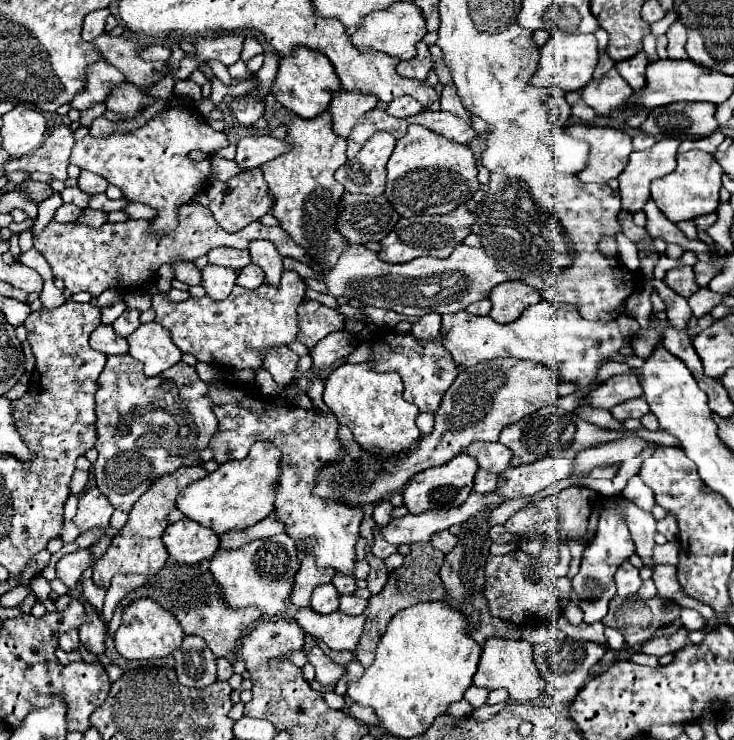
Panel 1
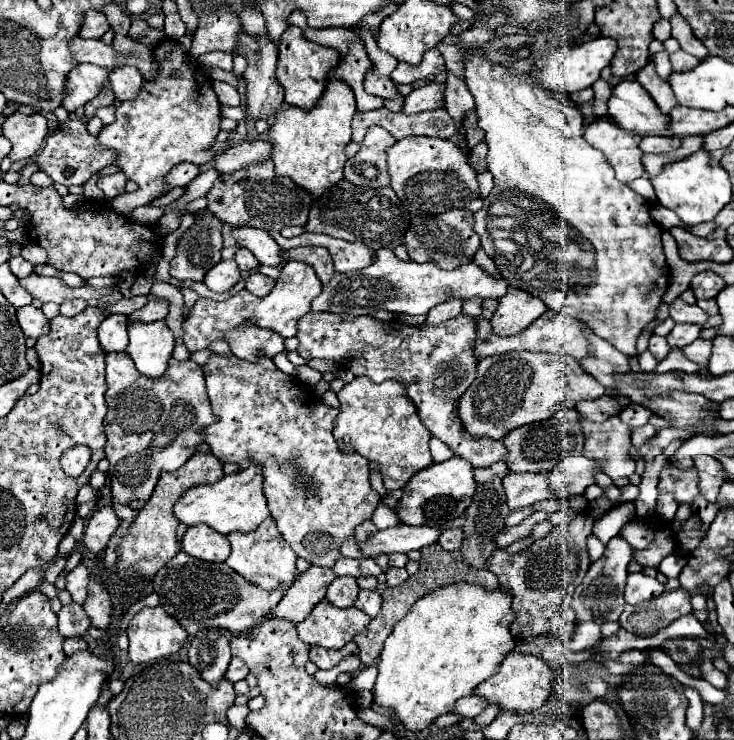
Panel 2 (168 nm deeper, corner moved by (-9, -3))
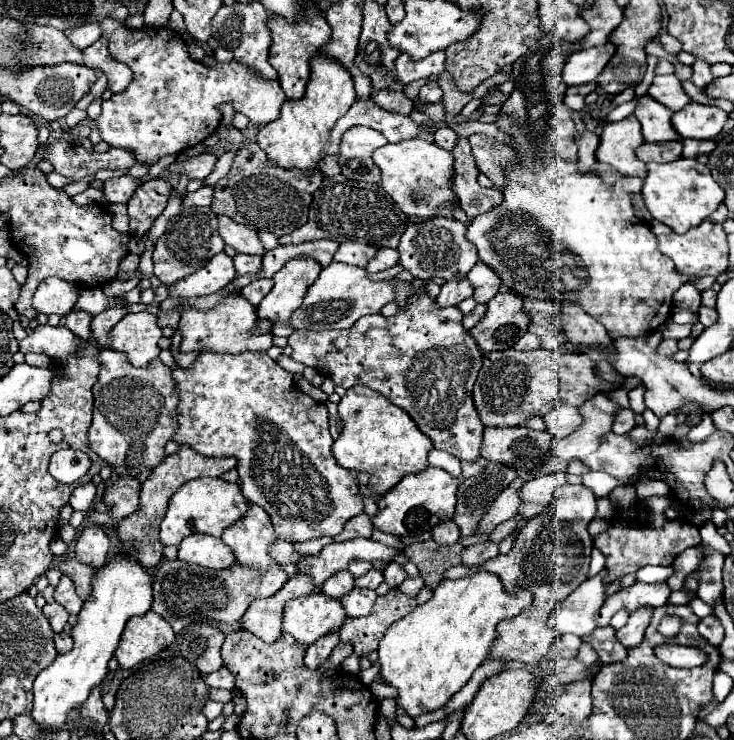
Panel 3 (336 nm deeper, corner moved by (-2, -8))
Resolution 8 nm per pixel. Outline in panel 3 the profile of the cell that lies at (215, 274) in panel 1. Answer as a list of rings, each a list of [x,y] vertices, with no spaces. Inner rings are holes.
[[[225,252],[213,256],[199,272],[183,278],[177,284],[169,286],[169,298],[191,298],[191,296],[209,296],[219,292],[235,278],[233,258]]]

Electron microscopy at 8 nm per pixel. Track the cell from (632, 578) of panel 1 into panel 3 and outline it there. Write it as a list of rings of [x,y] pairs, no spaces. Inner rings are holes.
[[[635,582],[633,586],[615,592],[613,596],[609,596],[609,600],[605,600],[599,616],[597,616],[597,626],[607,626],[609,620],[613,618],[613,614],[619,608],[627,608],[629,612],[637,610],[639,606],[665,606],[669,600],[671,588],[667,586],[667,582],[659,582],[659,584],[645,584],[645,582]]]

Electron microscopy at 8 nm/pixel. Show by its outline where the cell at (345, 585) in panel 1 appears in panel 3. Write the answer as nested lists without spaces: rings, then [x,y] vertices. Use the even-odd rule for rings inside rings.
[[[371,568],[365,576],[361,576],[361,578],[355,580],[355,586],[357,586],[357,588],[369,588],[369,590],[375,590],[383,580],[385,580],[385,578],[383,578],[383,572],[377,570],[377,568]]]

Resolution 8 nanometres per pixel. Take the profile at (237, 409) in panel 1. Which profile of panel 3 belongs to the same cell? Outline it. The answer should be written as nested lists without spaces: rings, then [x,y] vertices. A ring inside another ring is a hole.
[[[201,352],[189,368],[173,368],[173,380],[179,394],[179,428],[173,440],[177,444],[189,444],[203,456],[235,456],[243,496],[271,516],[277,538],[287,542],[305,542],[323,536],[333,538],[349,518],[363,512],[359,486],[355,482],[357,472],[341,468],[333,458],[333,438],[329,434],[325,404],[299,392],[293,374],[271,360],[267,352]]]

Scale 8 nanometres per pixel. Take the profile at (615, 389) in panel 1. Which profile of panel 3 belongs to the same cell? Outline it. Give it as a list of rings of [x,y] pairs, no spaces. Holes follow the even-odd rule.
[[[561,404],[561,406],[553,408],[543,420],[547,424],[545,430],[553,438],[565,438],[573,430],[577,430],[581,426],[581,422],[583,422],[583,418],[579,416],[579,410],[569,406],[569,404]]]

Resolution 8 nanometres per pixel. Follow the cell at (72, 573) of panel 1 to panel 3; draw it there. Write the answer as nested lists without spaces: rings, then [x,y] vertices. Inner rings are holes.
[[[61,576],[57,588],[55,588],[55,600],[67,608],[69,614],[79,614],[81,606],[83,606],[83,600],[77,596],[75,592],[75,586],[73,582],[67,578],[67,576]]]

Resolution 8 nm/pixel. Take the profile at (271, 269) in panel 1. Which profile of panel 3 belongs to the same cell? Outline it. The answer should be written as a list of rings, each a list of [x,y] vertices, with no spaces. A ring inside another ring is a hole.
[[[219,216],[217,220],[219,220],[219,234],[225,240],[225,244],[243,254],[265,254],[265,248],[261,246],[257,232],[229,220],[229,216]]]

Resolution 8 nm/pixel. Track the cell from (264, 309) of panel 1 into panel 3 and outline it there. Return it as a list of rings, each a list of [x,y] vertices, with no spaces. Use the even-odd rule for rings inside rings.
[[[301,256],[289,260],[279,272],[275,272],[275,284],[271,292],[257,306],[259,318],[269,318],[275,322],[273,336],[291,336],[293,328],[289,326],[291,314],[301,306],[307,288],[317,280],[321,264],[315,258]]]

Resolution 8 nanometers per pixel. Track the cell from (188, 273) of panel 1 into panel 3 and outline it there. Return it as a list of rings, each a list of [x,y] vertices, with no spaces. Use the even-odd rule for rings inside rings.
[[[183,206],[179,216],[169,220],[167,230],[157,238],[155,250],[153,250],[153,264],[155,264],[155,276],[163,284],[175,284],[183,280],[185,276],[197,272],[207,264],[209,258],[223,252],[225,242],[221,240],[217,232],[217,216],[211,212],[211,208],[199,208],[199,206]]]

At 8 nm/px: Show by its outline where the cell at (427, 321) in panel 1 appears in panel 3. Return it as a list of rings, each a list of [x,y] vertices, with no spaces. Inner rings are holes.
[[[467,278],[461,280],[461,282],[445,282],[441,286],[439,296],[437,296],[437,304],[443,306],[443,308],[445,306],[457,306],[467,296],[473,296],[473,286]]]

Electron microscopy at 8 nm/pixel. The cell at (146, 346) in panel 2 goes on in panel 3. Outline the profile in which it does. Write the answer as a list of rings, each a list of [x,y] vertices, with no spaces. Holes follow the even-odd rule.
[[[151,312],[127,314],[125,320],[119,320],[109,332],[111,348],[125,352],[127,358],[141,368],[159,356],[159,338],[161,328],[157,326],[157,316]]]

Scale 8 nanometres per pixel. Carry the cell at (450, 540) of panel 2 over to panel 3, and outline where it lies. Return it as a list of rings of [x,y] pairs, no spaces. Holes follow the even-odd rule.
[[[447,520],[443,524],[437,524],[431,532],[433,540],[441,546],[451,546],[459,540],[459,530],[457,530],[457,524],[453,524],[453,520]]]

